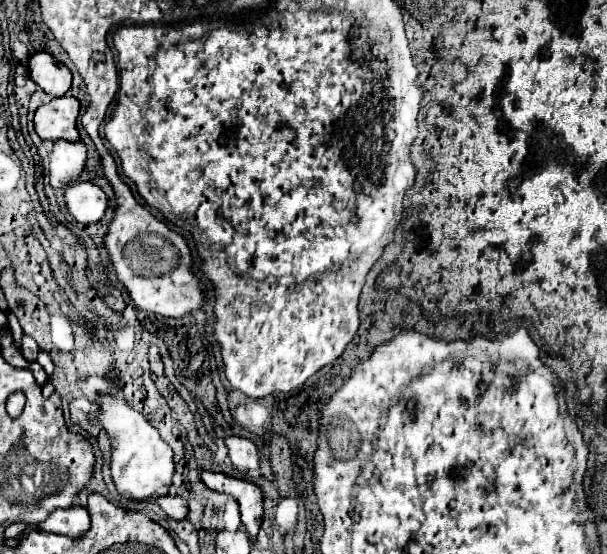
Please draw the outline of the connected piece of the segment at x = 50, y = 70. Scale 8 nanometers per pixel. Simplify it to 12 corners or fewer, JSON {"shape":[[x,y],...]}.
{"shape":[[48,52],[28,62],[30,78],[50,96],[70,90],[70,70]]}

